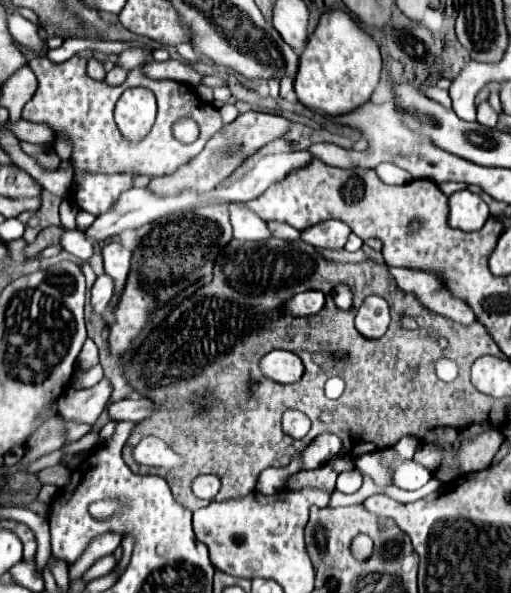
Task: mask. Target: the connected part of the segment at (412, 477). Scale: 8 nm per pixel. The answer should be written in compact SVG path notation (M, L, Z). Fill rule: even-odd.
M387 448L382 451L382 460L384 464L389 464L393 468L393 477L391 483L399 489L405 491L415 491L419 487L423 487L429 479L431 479L431 471L417 465L415 461L401 461L396 457L394 448Z

